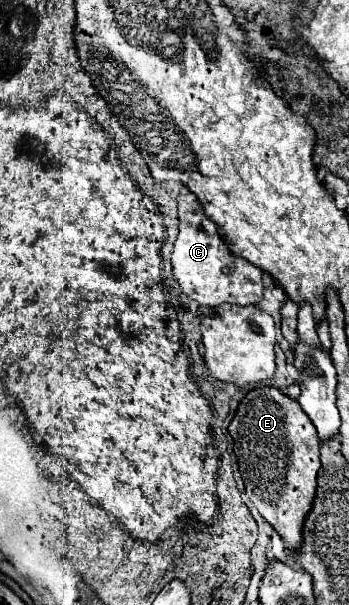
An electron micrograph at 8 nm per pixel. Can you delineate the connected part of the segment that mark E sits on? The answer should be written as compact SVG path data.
M256 387L242 399L228 431L234 439L234 453L246 485L248 499L254 503L258 513L276 529L286 549L292 553L298 551L302 545L302 525L316 497L316 473L320 469L320 439L316 435L316 429L312 427L312 421L308 419L308 415L304 415L302 407L288 395L280 393L274 387Z

